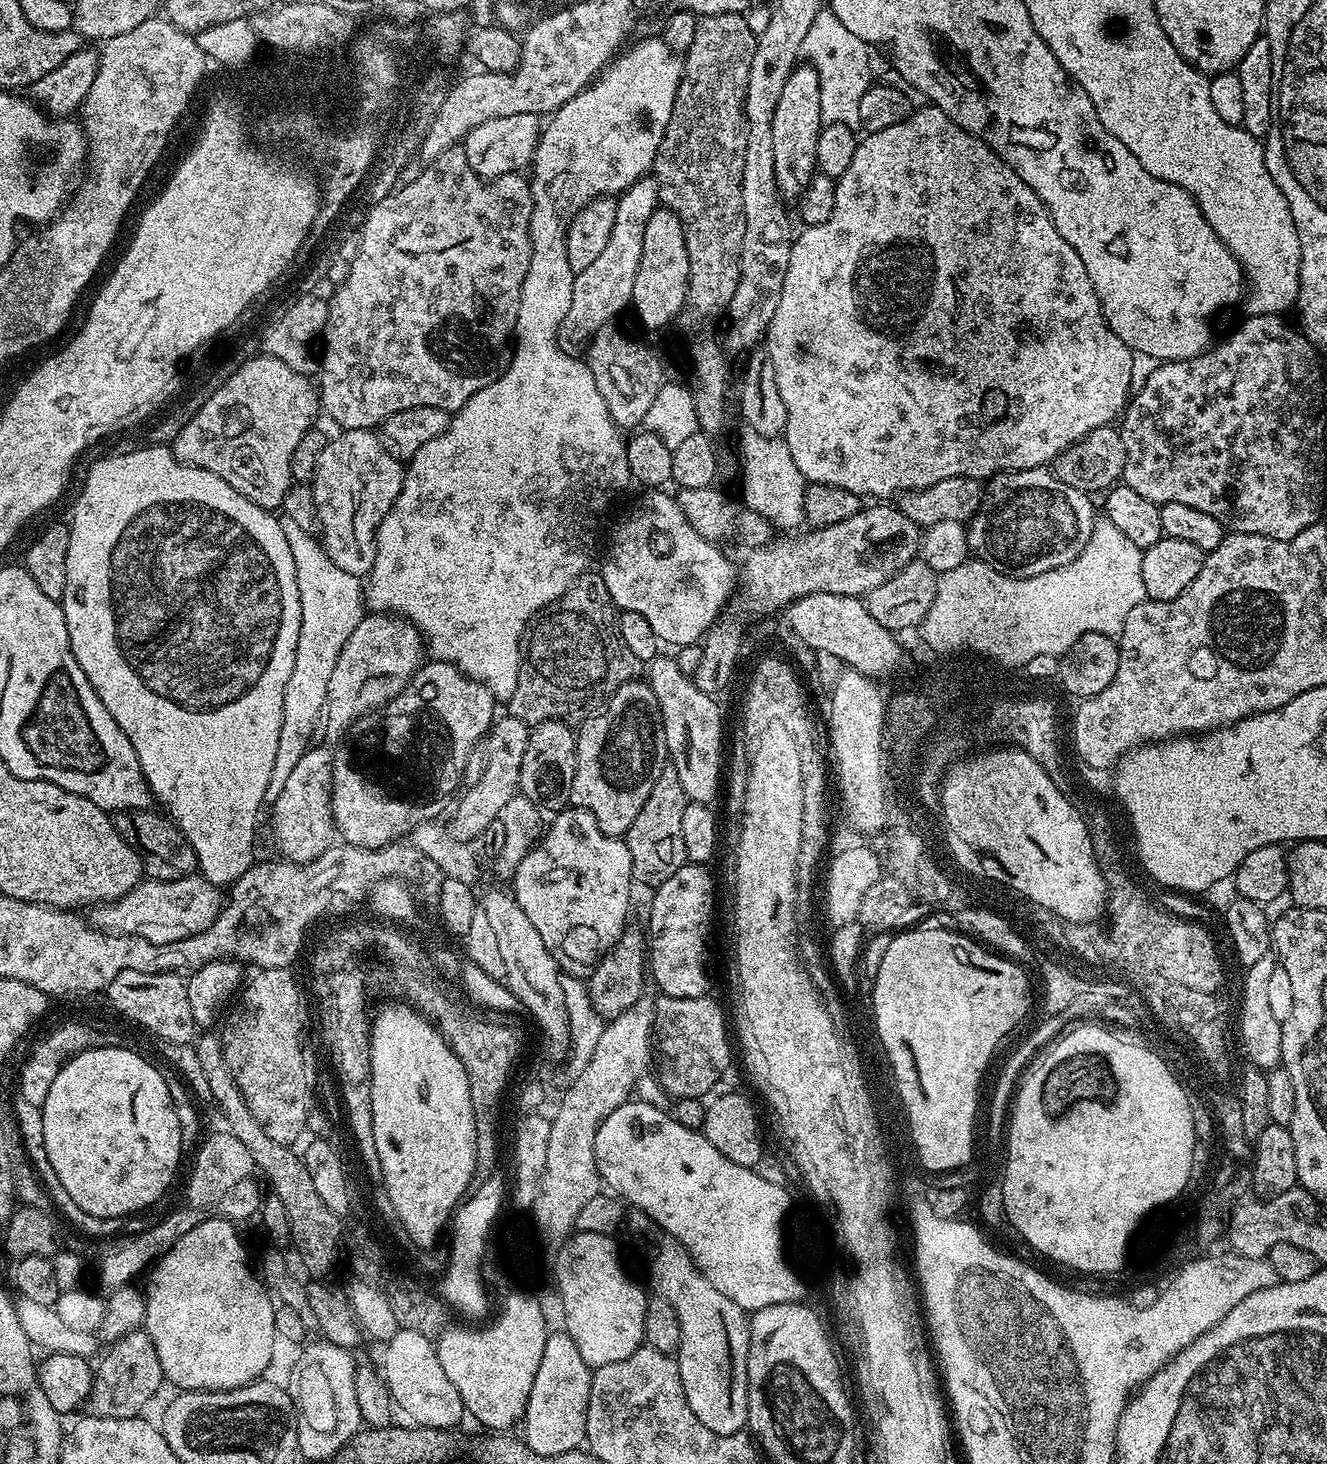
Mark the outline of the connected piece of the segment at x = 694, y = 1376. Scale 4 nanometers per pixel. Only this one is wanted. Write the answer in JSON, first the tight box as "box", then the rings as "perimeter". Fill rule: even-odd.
{"box":[627,1210,749,1436],"perimeter":[[[636,1210],[627,1217],[627,1227],[632,1227],[636,1235],[636,1244],[644,1255],[644,1264],[648,1267],[648,1276],[652,1279],[652,1288],[659,1299],[670,1302],[674,1306],[674,1314],[678,1314],[680,1327],[680,1346],[678,1359],[680,1361],[680,1381],[686,1394],[686,1402],[706,1426],[706,1430],[714,1430],[719,1436],[732,1436],[741,1431],[748,1422],[748,1375],[746,1374],[746,1358],[748,1357],[748,1322],[749,1313],[744,1311],[738,1302],[730,1302],[722,1290],[718,1290],[700,1273],[695,1260],[683,1246],[661,1228],[656,1226],[651,1218],[642,1211]]]}

